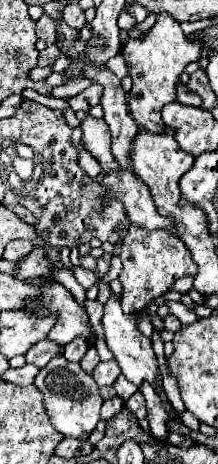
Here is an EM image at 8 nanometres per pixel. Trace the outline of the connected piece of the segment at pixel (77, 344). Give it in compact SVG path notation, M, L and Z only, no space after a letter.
M78 336L78 338L74 338L72 342L68 342L68 344L64 346L64 358L70 360L70 362L80 362L80 358L84 356L86 350L88 350L86 338Z

